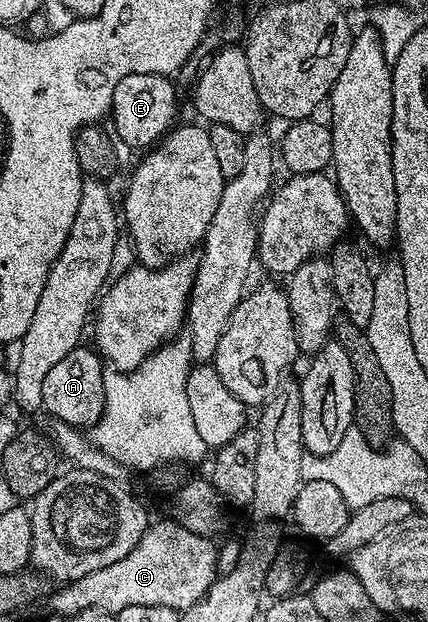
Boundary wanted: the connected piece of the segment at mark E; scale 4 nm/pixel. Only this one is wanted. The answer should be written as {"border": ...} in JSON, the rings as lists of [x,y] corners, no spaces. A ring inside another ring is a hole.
{"border":[[[137,73],[116,83],[108,117],[114,120],[113,136],[123,146],[126,144],[134,149],[145,150],[161,141],[167,130],[175,124],[174,85],[170,81],[173,80],[169,76],[160,73]]]}

